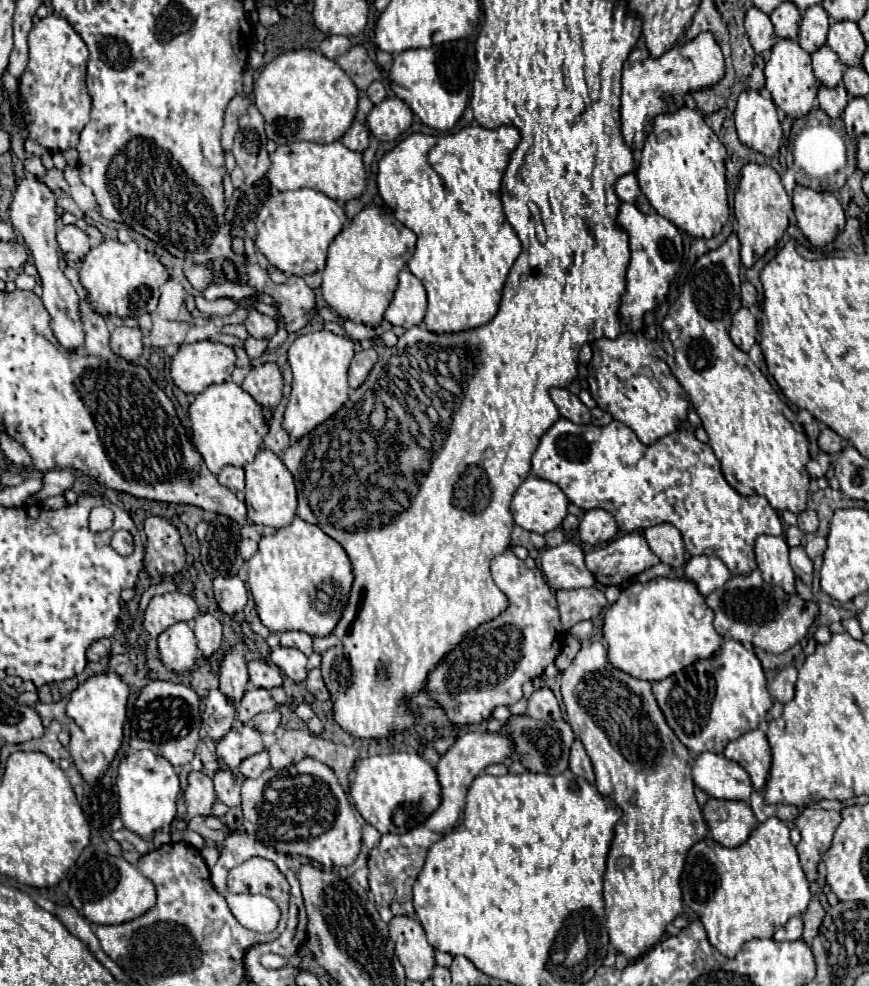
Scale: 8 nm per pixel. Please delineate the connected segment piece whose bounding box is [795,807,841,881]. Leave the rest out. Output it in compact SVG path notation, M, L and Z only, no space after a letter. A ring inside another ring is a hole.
M809 807L803 809L795 819L797 829L801 831L797 853L809 881L817 877L817 863L825 855L825 851L829 851L839 821L841 821L839 811L809 809Z

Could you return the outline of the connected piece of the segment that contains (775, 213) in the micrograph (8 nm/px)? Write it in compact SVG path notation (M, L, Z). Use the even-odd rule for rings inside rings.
M747 163L741 169L741 179L735 189L735 217L737 237L741 243L741 263L751 267L769 247L775 247L789 225L789 213L793 211L791 197L787 195L779 173L769 165Z

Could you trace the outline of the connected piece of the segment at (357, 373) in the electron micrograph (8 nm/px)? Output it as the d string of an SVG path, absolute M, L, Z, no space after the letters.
M361 349L355 353L351 367L349 367L349 387L357 389L377 363L377 351L375 349Z

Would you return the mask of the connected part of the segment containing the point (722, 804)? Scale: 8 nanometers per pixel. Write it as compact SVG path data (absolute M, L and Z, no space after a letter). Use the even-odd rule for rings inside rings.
M709 799L703 807L703 819L711 837L725 847L739 847L757 827L757 819L745 801Z

